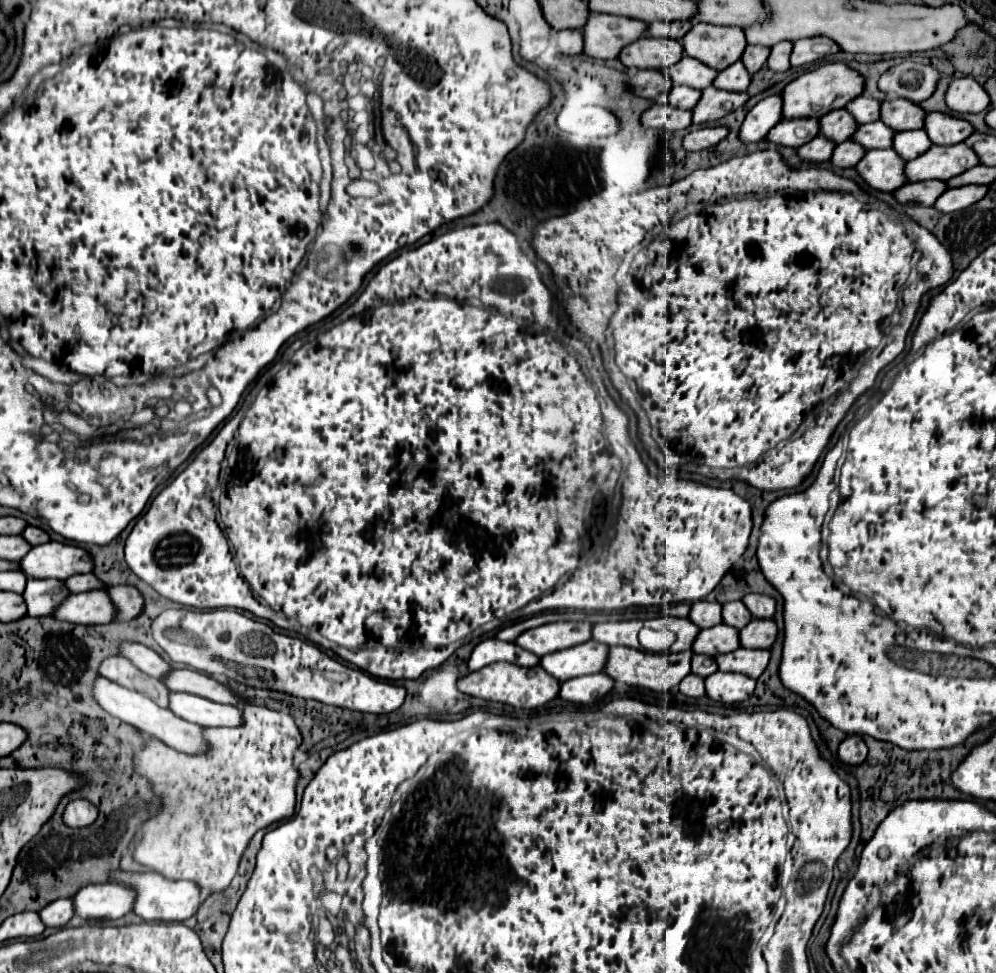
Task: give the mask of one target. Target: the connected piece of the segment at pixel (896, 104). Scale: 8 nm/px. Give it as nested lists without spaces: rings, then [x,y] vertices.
[[[894,98],[882,102],[882,114],[880,120],[894,128],[896,132],[902,130],[916,130],[924,126],[924,114],[926,110],[914,102],[908,102],[906,98]]]

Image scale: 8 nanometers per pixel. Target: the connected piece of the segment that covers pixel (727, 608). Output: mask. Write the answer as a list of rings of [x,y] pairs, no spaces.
[[[728,602],[722,608],[724,608],[724,612],[722,612],[724,624],[728,624],[732,628],[740,630],[740,628],[744,628],[752,620],[752,614],[748,612],[748,608],[742,602]]]

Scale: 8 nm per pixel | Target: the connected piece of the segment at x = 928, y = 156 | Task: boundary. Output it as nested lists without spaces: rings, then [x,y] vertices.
[[[954,144],[954,146],[932,146],[926,154],[908,160],[906,164],[906,176],[910,182],[920,180],[950,180],[974,166],[978,166],[980,160],[972,148],[966,144]]]

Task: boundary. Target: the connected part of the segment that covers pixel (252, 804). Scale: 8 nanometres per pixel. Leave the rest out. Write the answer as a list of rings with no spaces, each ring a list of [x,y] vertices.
[[[252,704],[244,706],[242,714],[246,724],[240,728],[206,730],[206,740],[212,746],[208,754],[186,756],[168,748],[156,738],[148,738],[148,748],[142,748],[142,752],[136,754],[136,772],[148,776],[162,800],[160,816],[150,818],[140,828],[142,842],[134,850],[134,858],[140,864],[164,874],[166,878],[194,880],[202,890],[220,892],[228,888],[236,876],[240,858],[256,830],[294,814],[294,786],[298,780],[298,770],[292,764],[292,756],[302,742],[294,718],[284,712],[274,712]]]

